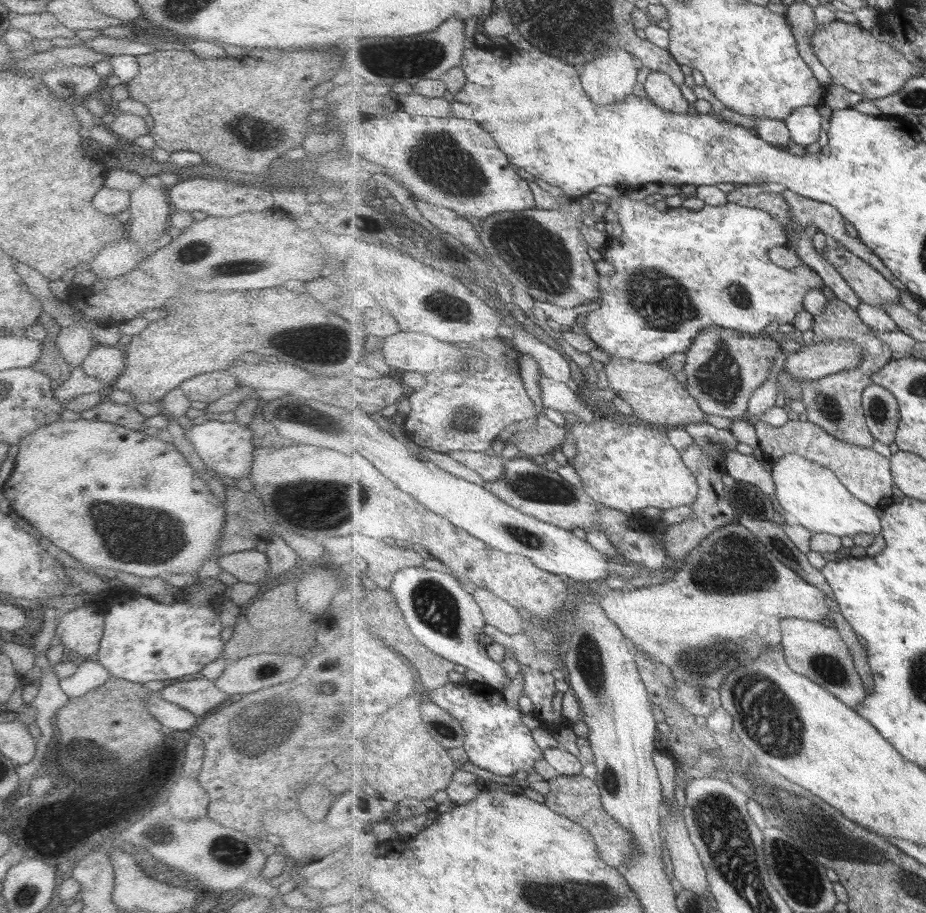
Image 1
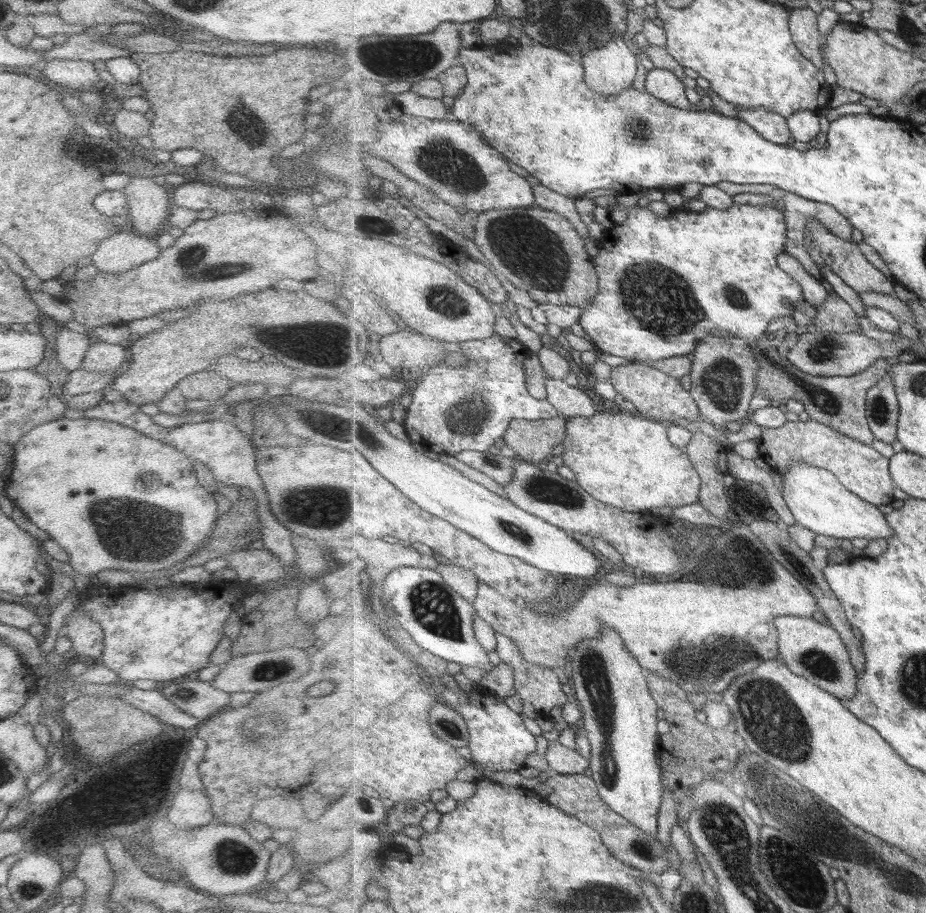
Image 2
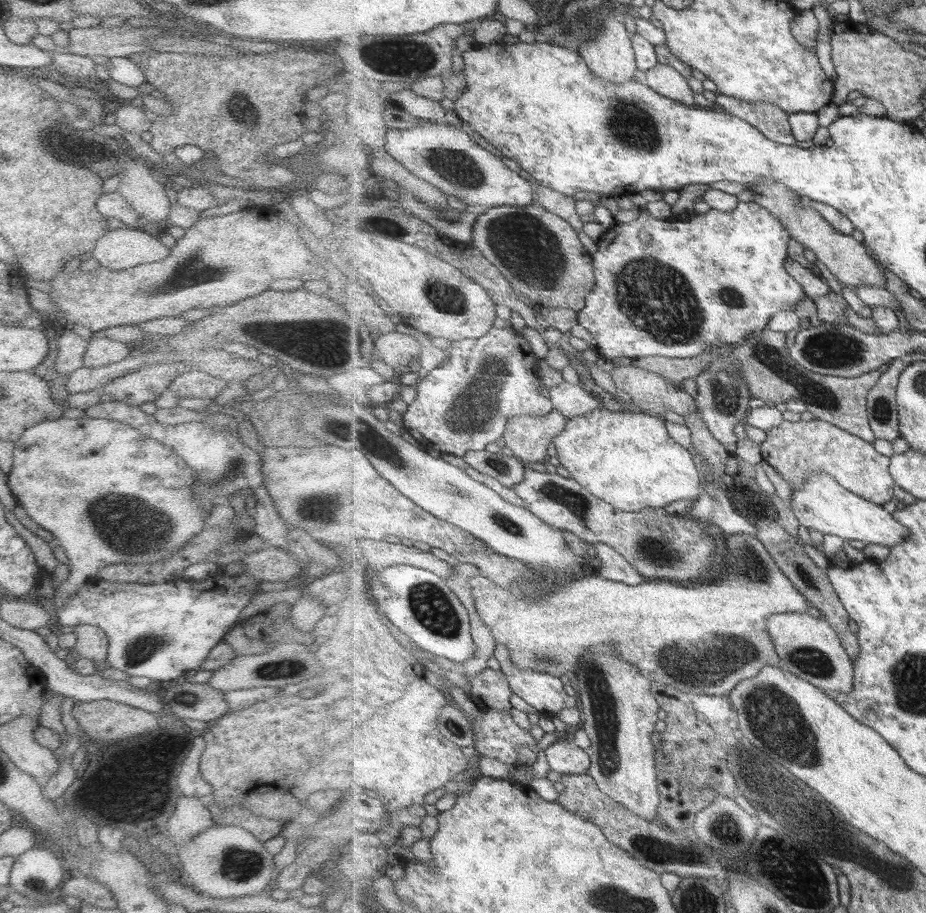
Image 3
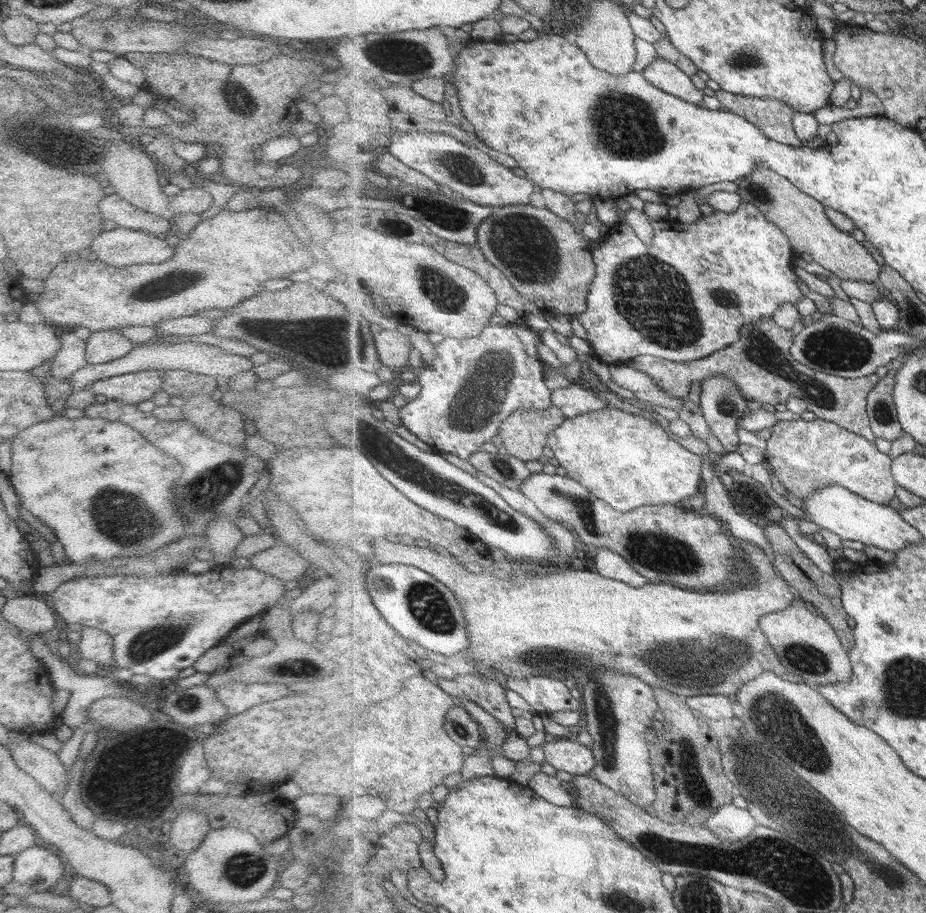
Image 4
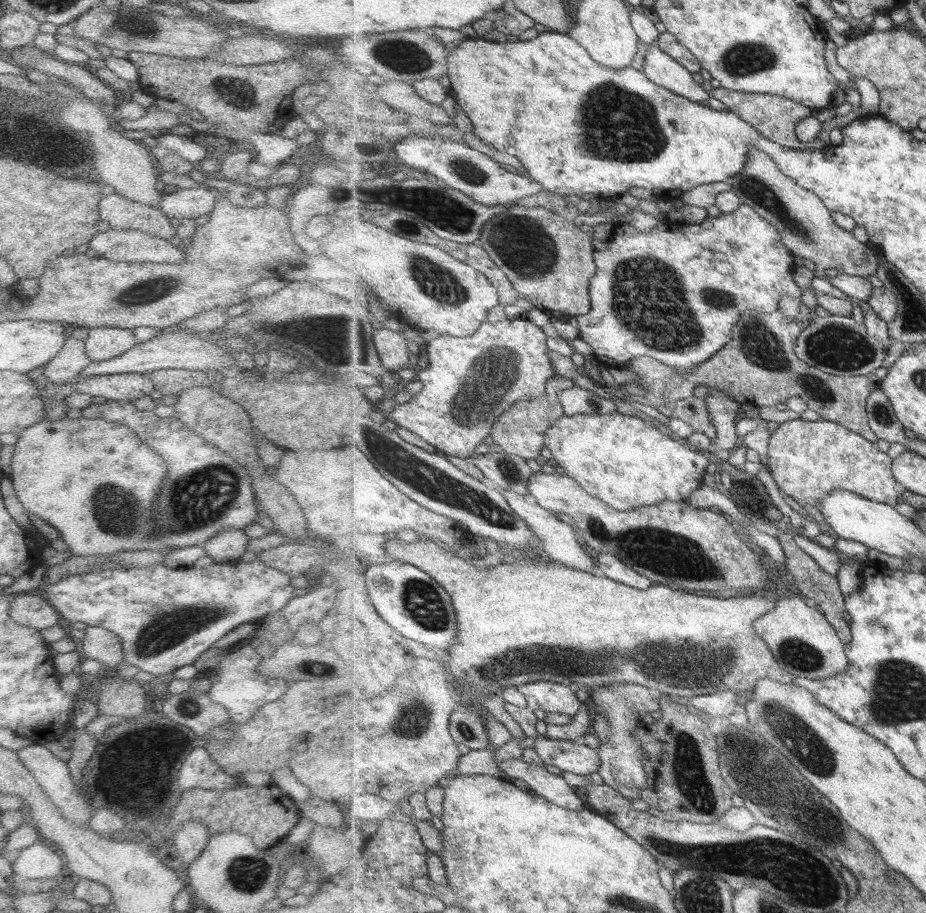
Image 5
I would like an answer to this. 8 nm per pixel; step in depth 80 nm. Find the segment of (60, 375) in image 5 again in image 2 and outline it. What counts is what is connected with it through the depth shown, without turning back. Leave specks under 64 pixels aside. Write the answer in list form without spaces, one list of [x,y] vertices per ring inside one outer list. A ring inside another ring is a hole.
[[[63,327],[57,333],[53,353],[56,363],[69,372],[81,368],[85,353],[93,340],[90,334],[80,334]]]

